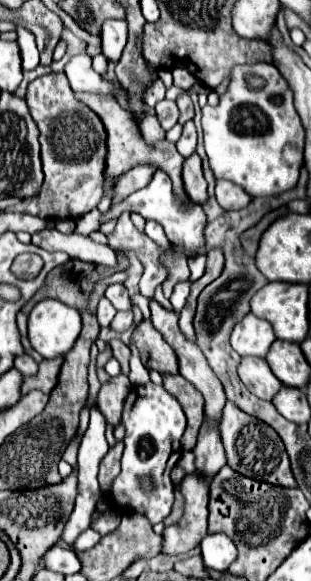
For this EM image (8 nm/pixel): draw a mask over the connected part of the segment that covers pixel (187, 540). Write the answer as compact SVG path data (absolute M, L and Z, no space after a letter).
M197 472L187 474L181 482L181 494L185 496L185 514L179 524L165 528L163 552L185 554L193 550L207 534L207 504L209 504L209 482Z

